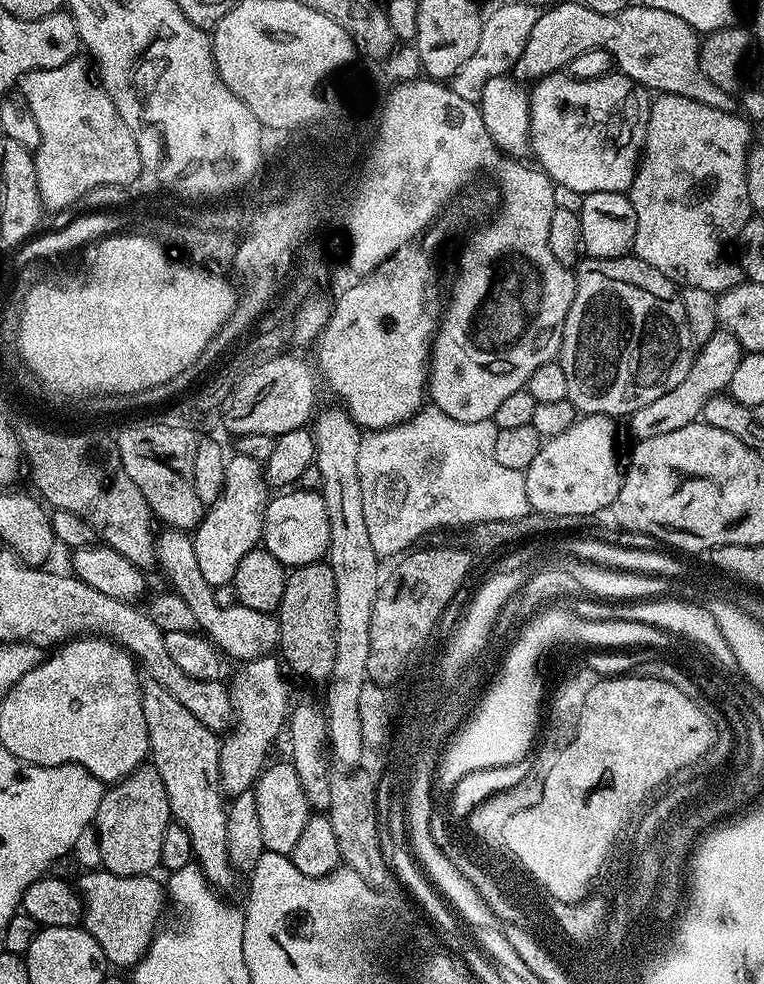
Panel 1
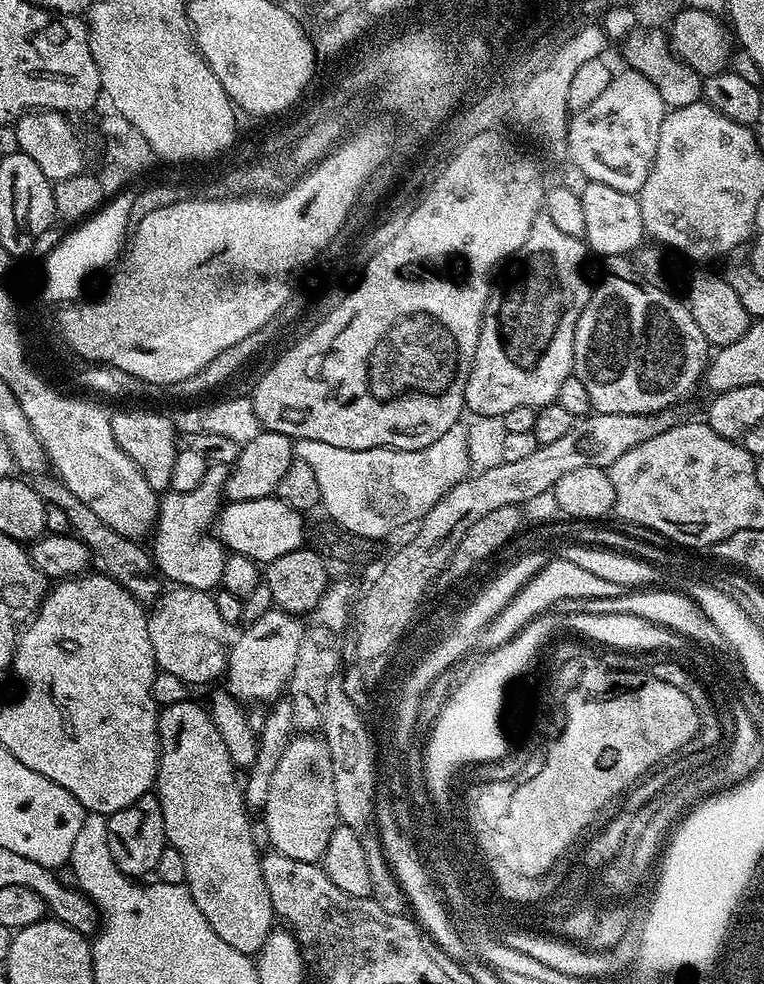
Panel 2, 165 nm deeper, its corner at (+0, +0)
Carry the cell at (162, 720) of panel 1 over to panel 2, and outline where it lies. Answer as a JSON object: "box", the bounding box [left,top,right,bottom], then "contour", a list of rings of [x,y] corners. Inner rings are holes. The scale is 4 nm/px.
{"box":[154,700,274,957],"contour":[[[176,700],[173,704],[168,704],[159,709],[160,717],[158,718],[158,734],[160,735],[160,765],[156,768],[156,782],[154,785],[154,795],[160,801],[160,809],[162,810],[162,822],[164,823],[165,841],[174,850],[178,850],[178,854],[182,854],[182,862],[186,862],[186,887],[190,895],[194,898],[194,902],[198,906],[198,910],[202,910],[202,918],[206,918],[206,922],[210,922],[210,930],[214,930],[214,934],[218,934],[218,938],[222,938],[222,942],[234,946],[234,950],[242,950],[242,954],[255,957],[261,946],[266,942],[266,938],[274,931],[274,913],[272,903],[270,902],[270,890],[266,890],[266,882],[262,878],[262,866],[260,865],[261,853],[256,852],[256,840],[252,837],[252,824],[248,821],[250,809],[244,803],[244,790],[241,781],[236,781],[238,769],[232,763],[230,758],[230,750],[226,746],[226,742],[222,742],[222,734],[218,734],[218,726],[214,726],[212,715],[209,714],[207,707],[203,703],[195,704],[192,700]]]}

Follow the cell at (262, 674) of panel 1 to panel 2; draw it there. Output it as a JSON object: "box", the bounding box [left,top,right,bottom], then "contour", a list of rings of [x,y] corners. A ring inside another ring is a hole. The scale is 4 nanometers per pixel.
{"box":[226,610,304,705],"contour":[[[269,610],[263,615],[253,619],[252,624],[240,637],[231,641],[228,649],[228,667],[226,669],[227,691],[231,692],[237,700],[249,702],[253,700],[256,704],[267,705],[275,702],[285,695],[288,684],[294,674],[294,662],[298,662],[298,642],[304,633],[304,624],[301,617],[291,616],[289,612]]]}

